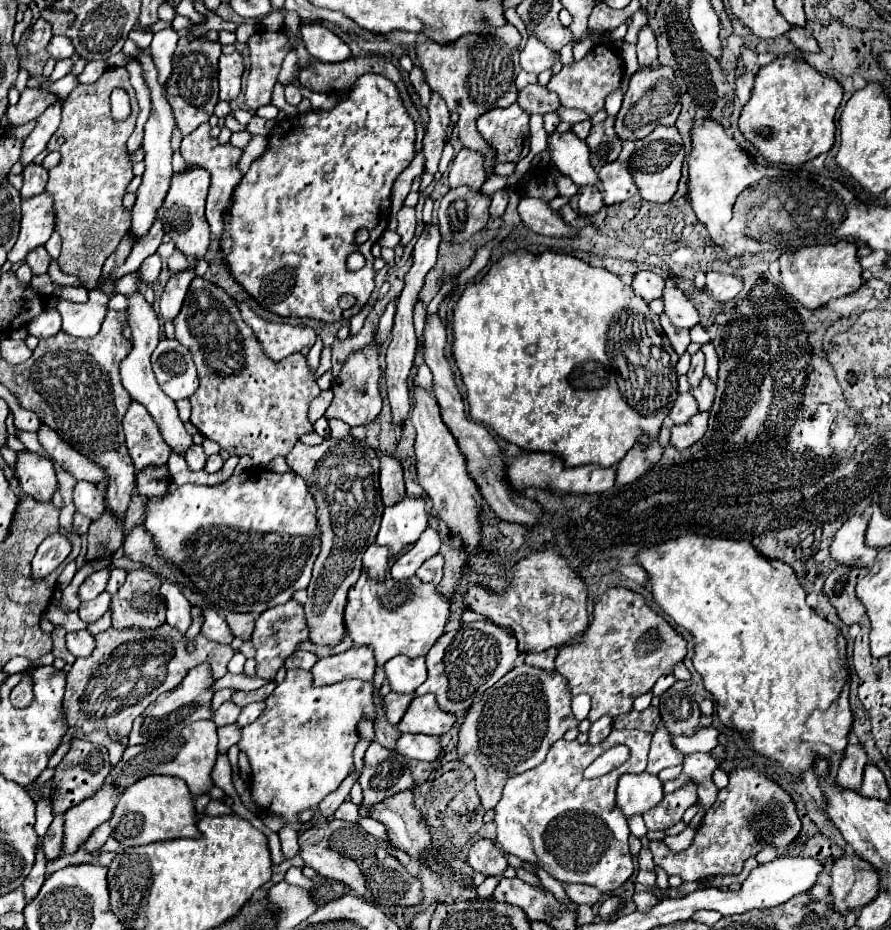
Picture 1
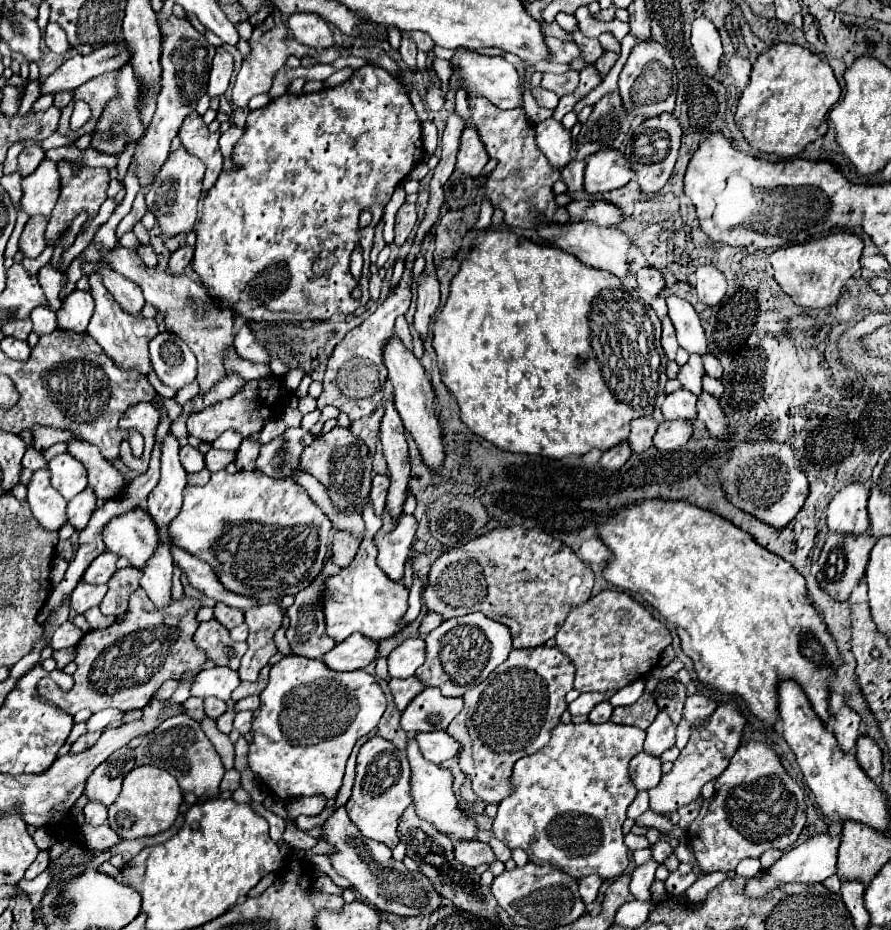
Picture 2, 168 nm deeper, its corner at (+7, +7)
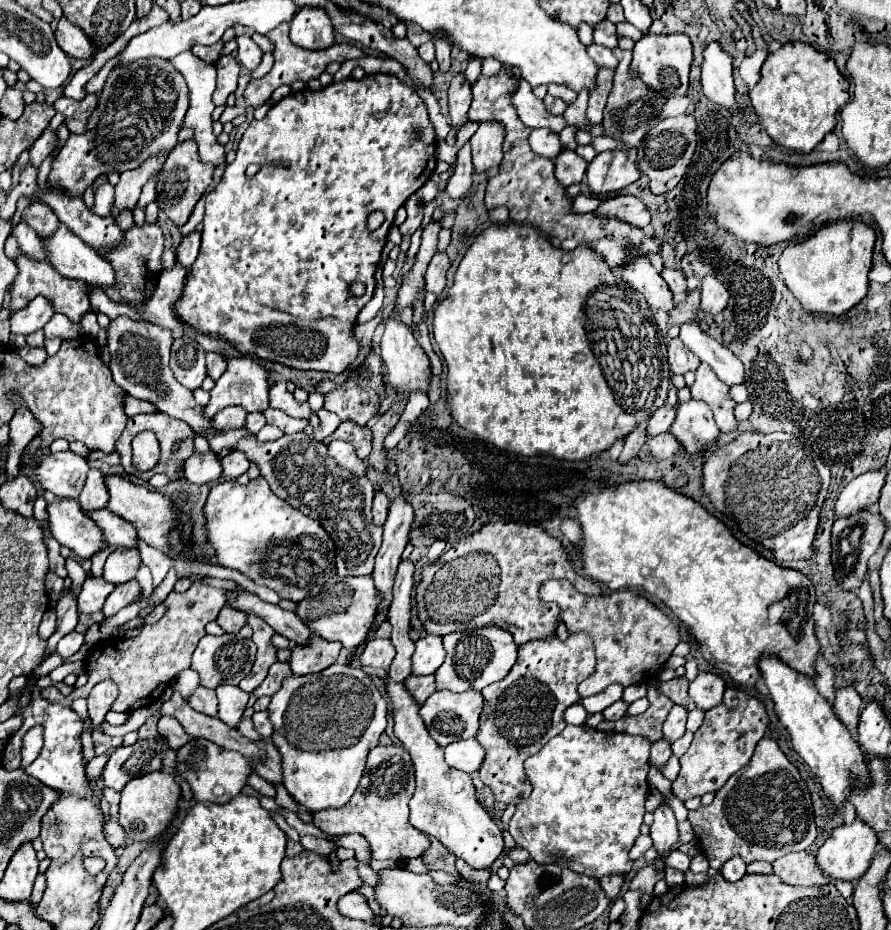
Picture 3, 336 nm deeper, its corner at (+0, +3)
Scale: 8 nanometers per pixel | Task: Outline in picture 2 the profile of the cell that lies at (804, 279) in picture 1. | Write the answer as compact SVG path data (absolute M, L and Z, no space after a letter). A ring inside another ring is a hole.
M841 231L829 237L805 241L801 245L781 247L771 253L769 263L775 269L775 281L797 305L821 309L833 305L839 299L847 279L861 269L861 251L863 241L853 233Z

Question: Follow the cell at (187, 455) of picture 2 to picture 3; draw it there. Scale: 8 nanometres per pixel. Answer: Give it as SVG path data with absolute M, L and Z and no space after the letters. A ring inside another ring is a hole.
M212 451L194 453L186 461L186 467L184 467L184 477L196 485L216 481L216 479L220 479L220 475L222 475L222 465L220 465L218 455L214 455Z

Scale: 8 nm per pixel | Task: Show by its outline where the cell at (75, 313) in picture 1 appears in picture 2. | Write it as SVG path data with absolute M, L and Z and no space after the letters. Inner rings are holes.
M75 289L61 305L57 315L57 327L69 329L69 331L87 331L89 319L95 311L95 301L91 297L91 291L79 291Z

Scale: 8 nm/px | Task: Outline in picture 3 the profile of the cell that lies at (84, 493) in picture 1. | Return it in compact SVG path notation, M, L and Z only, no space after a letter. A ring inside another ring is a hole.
M72 451L38 453L34 471L42 489L58 497L76 499L84 487L88 463L84 457Z

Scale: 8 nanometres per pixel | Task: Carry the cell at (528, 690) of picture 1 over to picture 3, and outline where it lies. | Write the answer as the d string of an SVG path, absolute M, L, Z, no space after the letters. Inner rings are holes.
M570 633L566 641L554 635L520 645L510 673L502 681L482 689L484 709L476 739L484 747L486 759L480 769L480 779L492 789L496 801L516 805L532 793L532 785L524 773L524 761L566 727L562 713L580 701L576 689L594 673L594 667L594 643L588 633Z

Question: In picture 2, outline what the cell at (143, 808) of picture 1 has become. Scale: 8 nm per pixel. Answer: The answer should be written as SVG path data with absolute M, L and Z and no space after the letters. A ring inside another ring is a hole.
M141 765L127 773L117 801L109 807L107 825L123 839L157 835L173 827L181 803L183 803L183 791L179 789L177 779L171 773L155 765Z

